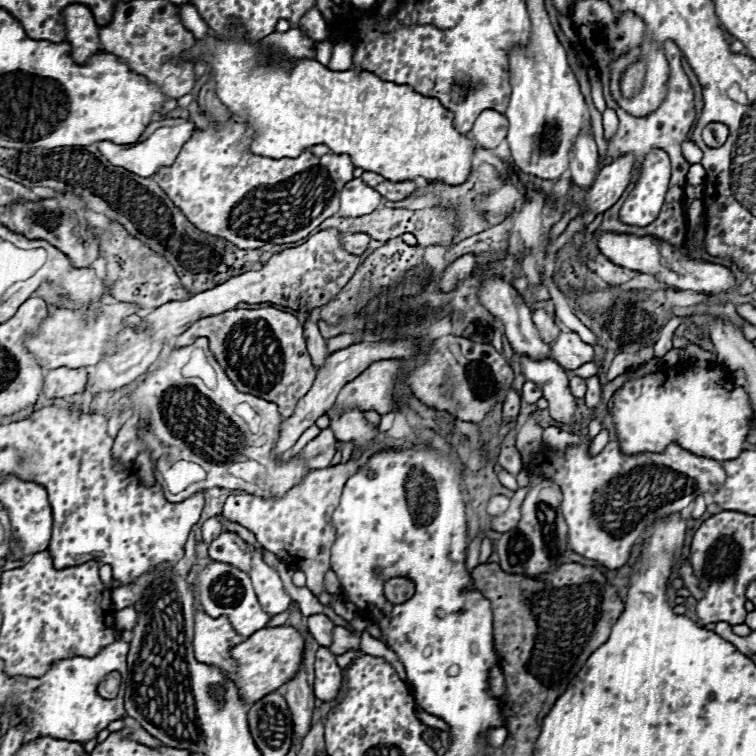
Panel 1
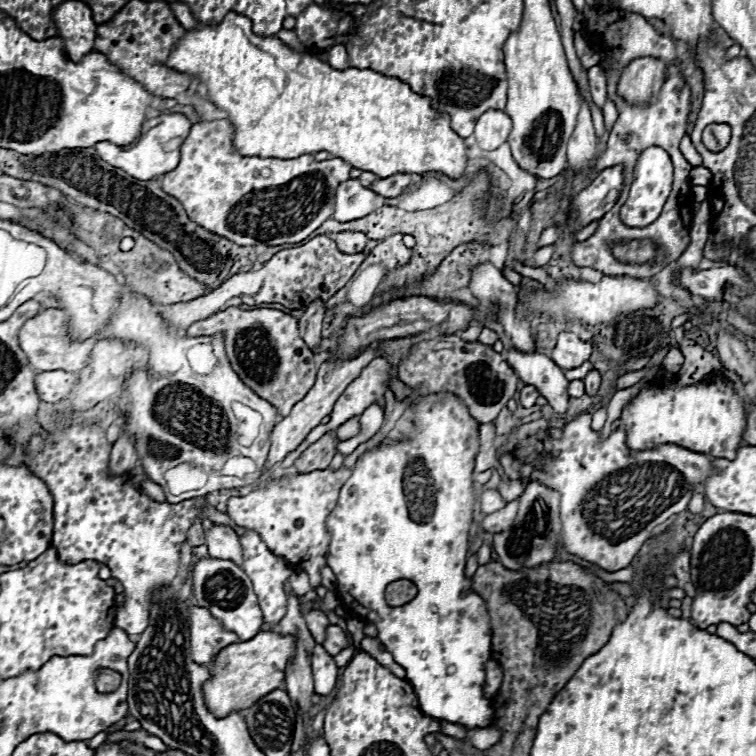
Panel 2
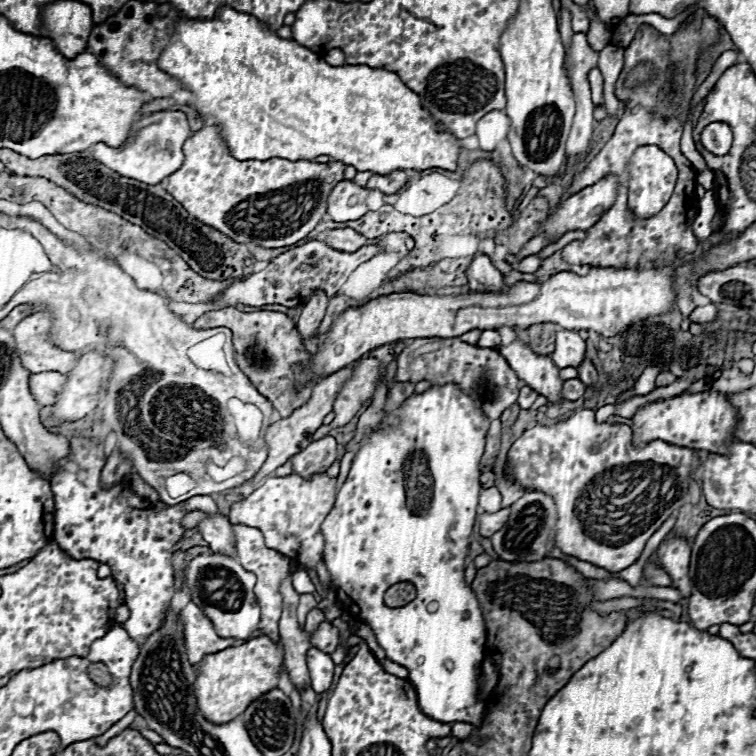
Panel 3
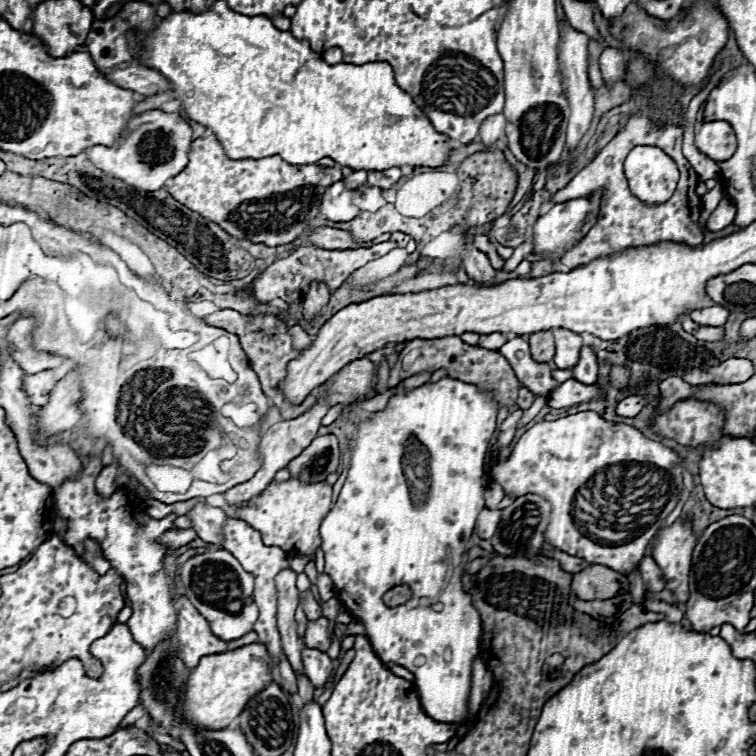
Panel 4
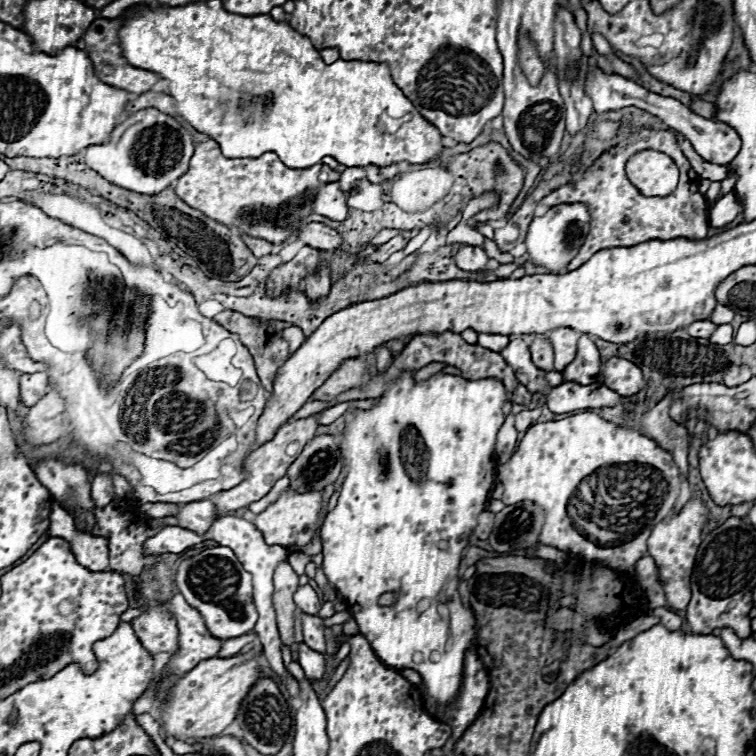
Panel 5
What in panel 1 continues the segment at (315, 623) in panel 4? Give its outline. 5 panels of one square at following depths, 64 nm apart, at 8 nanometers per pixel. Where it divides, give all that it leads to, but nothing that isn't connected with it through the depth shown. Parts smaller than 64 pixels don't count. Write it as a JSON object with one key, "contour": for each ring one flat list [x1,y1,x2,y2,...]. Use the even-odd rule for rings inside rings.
{"contour":[[334,626,332,644,328,648,330,648,332,654,344,654,346,650,358,650,360,648,360,638,352,630,346,630,342,626]]}

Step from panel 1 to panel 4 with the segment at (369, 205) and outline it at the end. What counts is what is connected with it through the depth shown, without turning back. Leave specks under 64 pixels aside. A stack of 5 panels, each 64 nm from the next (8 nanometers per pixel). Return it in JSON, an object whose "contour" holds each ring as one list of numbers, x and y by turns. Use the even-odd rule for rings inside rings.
{"contour":[[336,182,332,188,328,188,328,192,324,192,320,214,332,222,348,222,358,216,360,210,352,206,352,190,348,190,344,182]]}

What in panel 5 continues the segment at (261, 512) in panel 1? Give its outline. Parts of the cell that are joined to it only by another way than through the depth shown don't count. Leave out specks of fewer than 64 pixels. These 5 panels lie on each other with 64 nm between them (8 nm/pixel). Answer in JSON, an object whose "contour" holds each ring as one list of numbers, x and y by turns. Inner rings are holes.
{"contour":[[288,488,274,504,270,504,262,514,258,514,254,518,254,524,264,534,266,544,280,544,284,548,290,544,306,546,312,540,314,530,318,526,320,510,322,510,322,492,298,494,298,492,292,492]]}

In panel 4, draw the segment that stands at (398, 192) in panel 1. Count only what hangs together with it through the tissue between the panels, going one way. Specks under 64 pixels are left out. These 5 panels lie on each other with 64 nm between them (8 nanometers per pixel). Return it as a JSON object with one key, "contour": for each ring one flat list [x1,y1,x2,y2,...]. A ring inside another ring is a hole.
{"contour":[[388,168,388,172,368,172,368,186,392,188,402,178,400,168]]}

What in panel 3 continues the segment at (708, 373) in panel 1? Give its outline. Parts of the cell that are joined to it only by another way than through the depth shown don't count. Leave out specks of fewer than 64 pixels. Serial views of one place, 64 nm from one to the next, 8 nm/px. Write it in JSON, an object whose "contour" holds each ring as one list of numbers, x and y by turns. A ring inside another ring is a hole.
{"contour":[[714,388,708,392,698,394,680,394,670,400,658,400,650,402,644,408,636,412,632,418,632,430,634,430,634,442,652,442,652,440,664,440,676,446,694,448,694,450,708,450,716,454,726,454,728,446,736,440,734,438,734,426,736,426,736,412]]}

